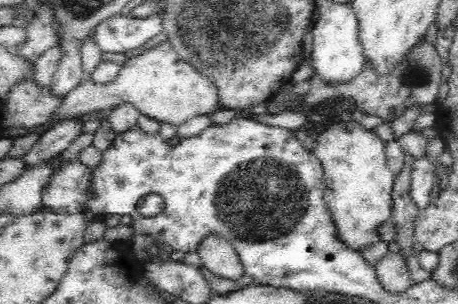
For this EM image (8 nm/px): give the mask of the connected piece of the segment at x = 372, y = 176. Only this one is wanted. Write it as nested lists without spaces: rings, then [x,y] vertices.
[[[339,120],[327,126],[317,138],[316,146],[312,153],[321,161],[324,172],[325,183],[325,207],[331,215],[335,230],[337,230],[338,240],[351,251],[355,251],[361,256],[363,250],[369,248],[372,244],[380,241],[379,228],[387,220],[392,218],[392,191],[394,186],[395,174],[389,168],[384,148],[385,142],[363,125],[355,121],[348,123]]]

